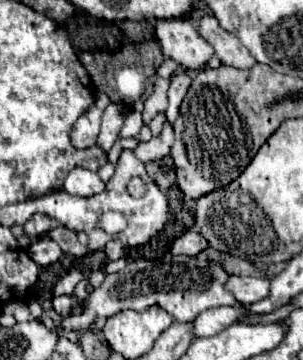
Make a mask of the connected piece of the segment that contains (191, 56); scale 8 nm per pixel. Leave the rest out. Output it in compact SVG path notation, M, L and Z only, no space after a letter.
M158 20L154 32L162 54L176 60L184 68L200 70L214 54L214 48L206 40L202 40L194 24L188 20Z

